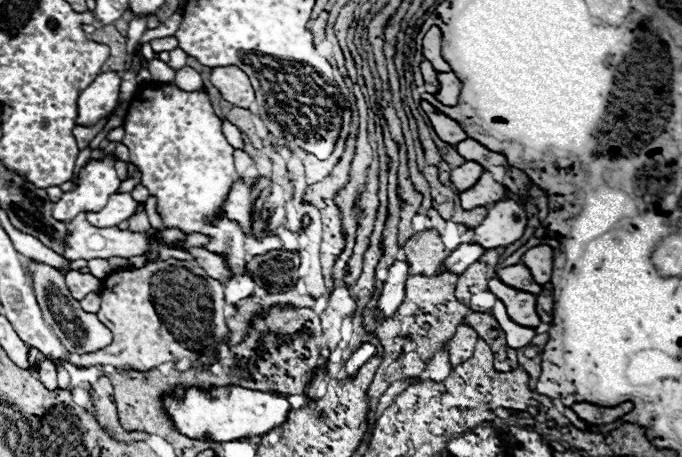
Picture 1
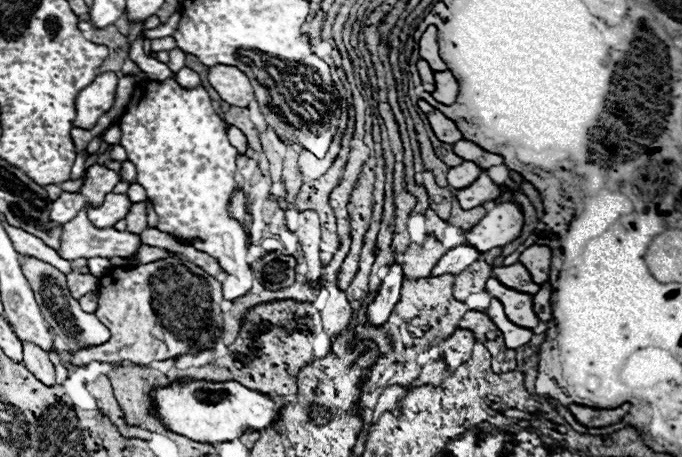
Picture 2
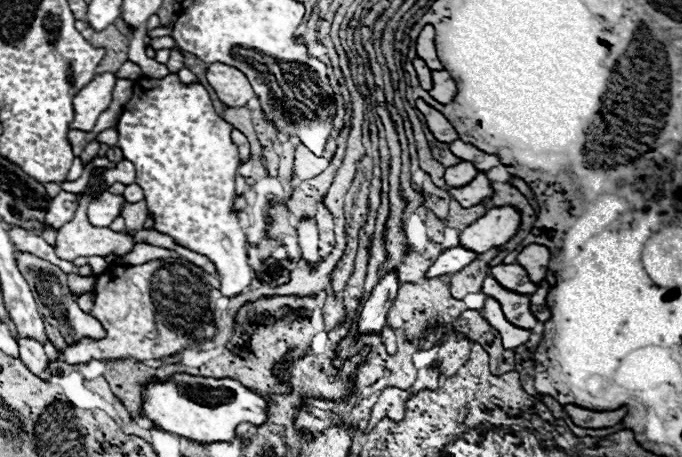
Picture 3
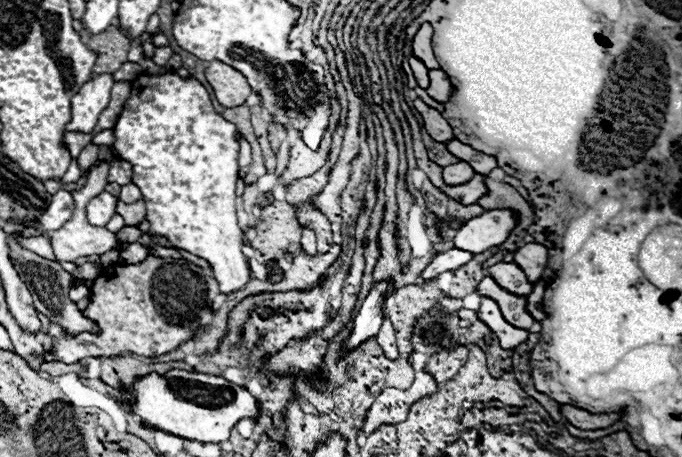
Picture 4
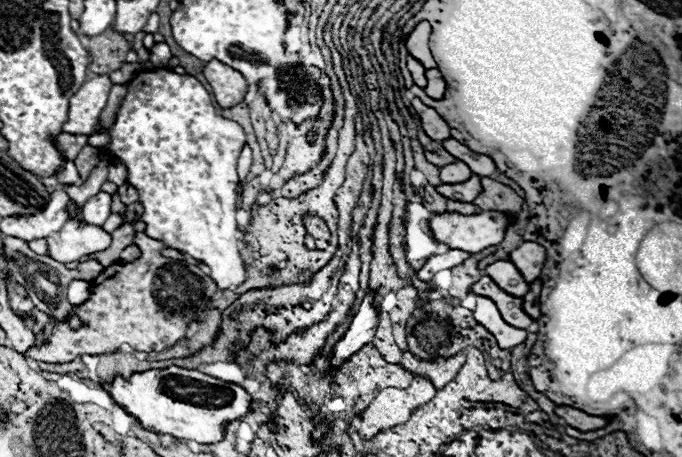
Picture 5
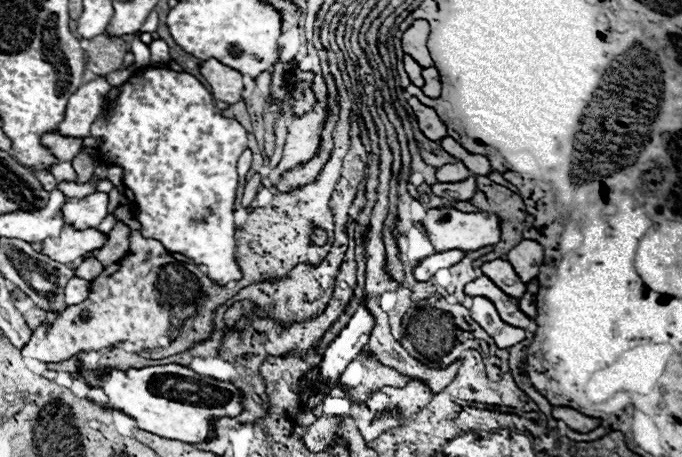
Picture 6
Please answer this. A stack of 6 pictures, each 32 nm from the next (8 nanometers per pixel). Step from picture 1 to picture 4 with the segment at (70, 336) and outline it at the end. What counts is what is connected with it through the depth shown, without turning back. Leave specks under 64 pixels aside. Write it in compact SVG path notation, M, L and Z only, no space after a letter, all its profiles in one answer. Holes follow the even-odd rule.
M8 238L8 246L10 246L10 258L12 258L12 264L14 264L14 270L18 272L18 276L22 278L22 282L28 286L30 294L32 294L32 300L34 300L34 306L38 312L46 314L50 318L50 322L58 324L58 326L64 326L68 332L82 332L82 330L96 330L94 324L90 320L86 320L78 306L68 298L68 288L70 288L70 280L74 274L66 272L58 262L52 262L48 258L42 258L26 248L20 246L18 240L14 238Z

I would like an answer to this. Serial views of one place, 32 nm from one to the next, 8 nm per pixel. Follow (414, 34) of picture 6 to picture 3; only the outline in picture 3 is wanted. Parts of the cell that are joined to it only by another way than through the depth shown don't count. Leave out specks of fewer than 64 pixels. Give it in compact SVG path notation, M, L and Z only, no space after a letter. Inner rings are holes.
M426 24L422 28L422 32L418 34L416 38L416 54L418 58L422 58L426 62L426 66L430 70L436 70L436 68L442 68L438 56L436 56L436 50L434 50L434 28L432 24Z

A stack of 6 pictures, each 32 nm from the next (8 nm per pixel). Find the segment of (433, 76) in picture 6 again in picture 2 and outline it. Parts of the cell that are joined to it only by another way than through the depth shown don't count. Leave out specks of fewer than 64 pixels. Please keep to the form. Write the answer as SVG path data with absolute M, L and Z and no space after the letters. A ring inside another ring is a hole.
M448 70L434 72L434 82L436 82L436 88L434 88L432 96L442 104L454 104L456 96L458 96L458 82L452 76L452 72L448 72Z

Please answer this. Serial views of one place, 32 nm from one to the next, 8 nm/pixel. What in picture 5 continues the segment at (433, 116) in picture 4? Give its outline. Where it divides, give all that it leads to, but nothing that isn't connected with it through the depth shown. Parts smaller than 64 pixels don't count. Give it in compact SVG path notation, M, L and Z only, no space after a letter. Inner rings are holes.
M412 98L410 104L412 104L412 108L416 110L416 114L420 116L420 126L422 126L422 130L426 132L428 138L442 142L442 140L446 140L446 138L450 136L448 124L444 124L444 120L440 118L440 114L438 114L434 108L422 104L418 98Z

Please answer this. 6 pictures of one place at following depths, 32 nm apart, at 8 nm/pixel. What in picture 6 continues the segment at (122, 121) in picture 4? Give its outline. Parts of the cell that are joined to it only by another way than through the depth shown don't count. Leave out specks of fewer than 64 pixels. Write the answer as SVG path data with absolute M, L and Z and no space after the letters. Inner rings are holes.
M140 68L124 84L118 86L120 94L112 102L110 112L100 112L90 126L92 138L102 138L94 148L100 162L120 166L124 172L122 184L132 190L138 208L136 220L144 238L160 242L166 250L184 254L198 264L206 264L212 280L226 286L240 278L234 248L234 200L238 188L238 158L246 150L246 130L240 122L224 118L214 106L212 94L206 86L188 72L174 72L170 68Z

